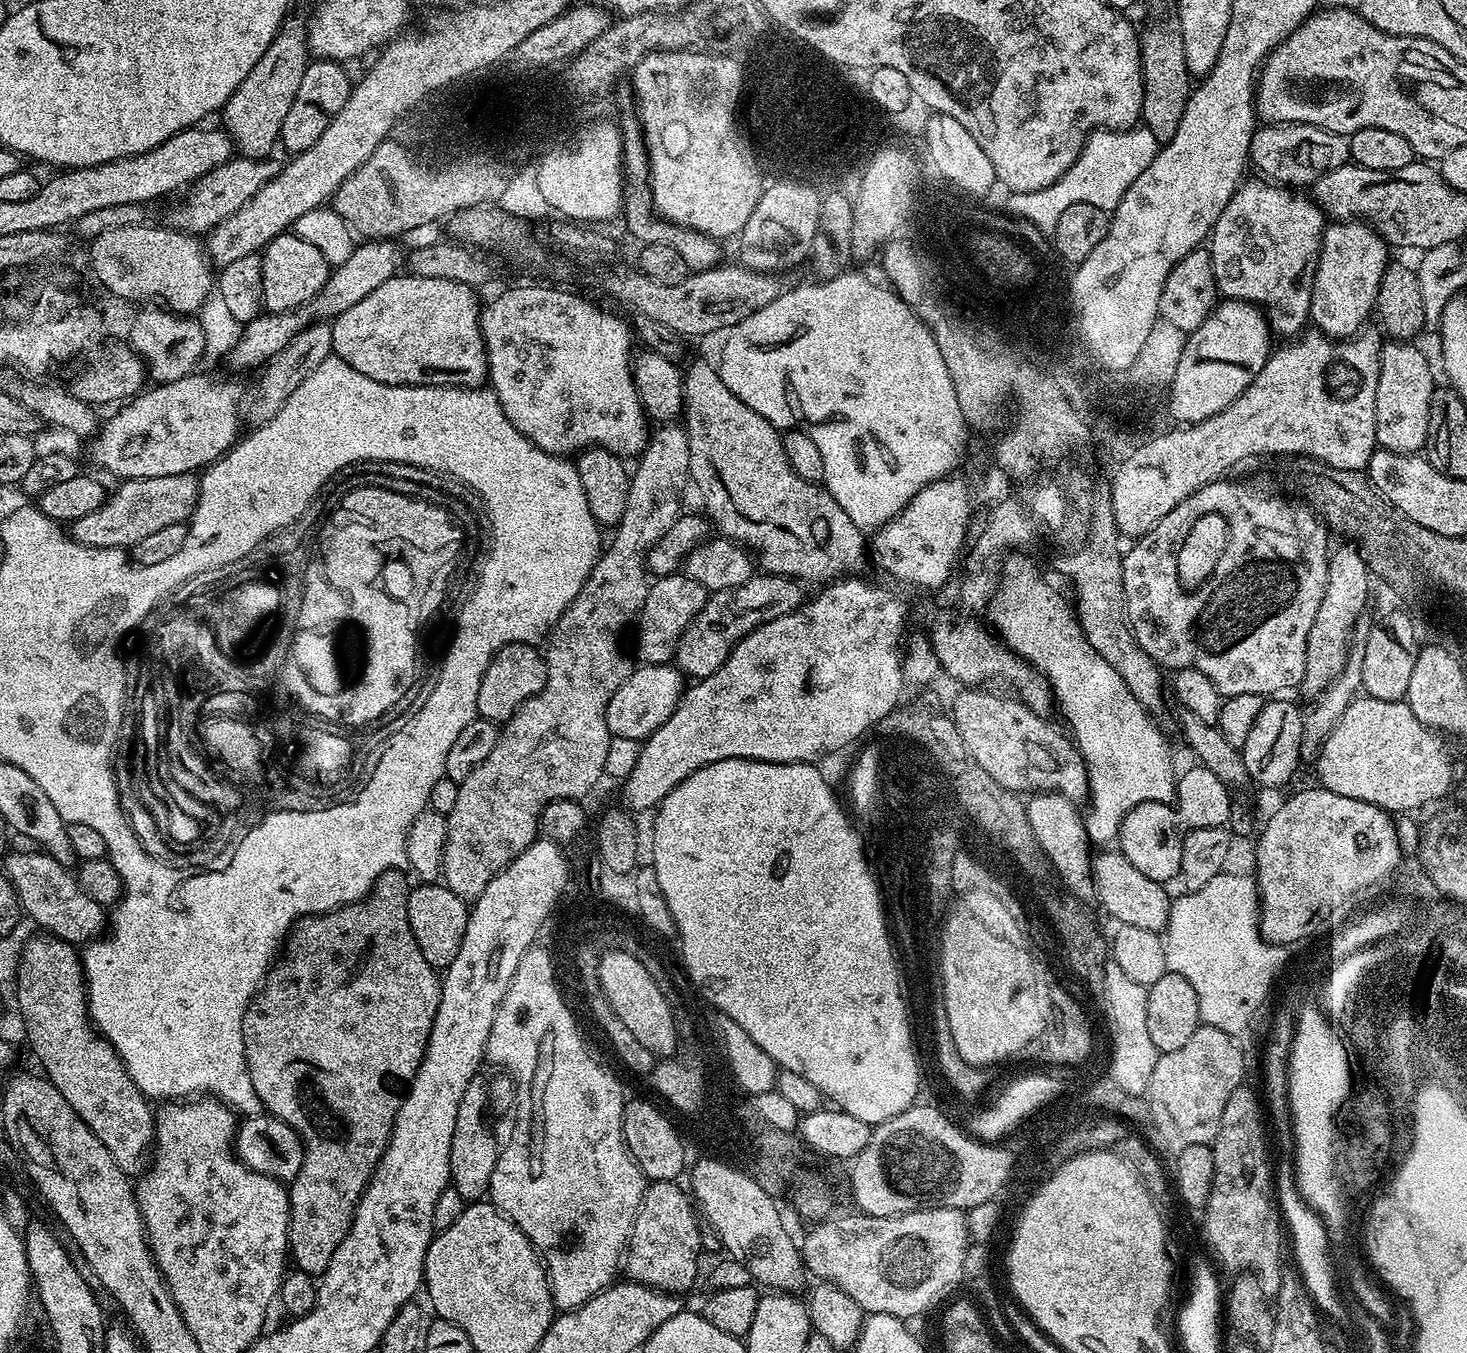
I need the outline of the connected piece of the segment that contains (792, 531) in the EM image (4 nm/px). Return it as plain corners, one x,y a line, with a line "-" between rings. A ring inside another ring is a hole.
696,360
689,368
683,369
684,373
684,411
682,413
682,424
688,434
690,442
690,466
688,474
693,485
700,487
700,496
704,499
703,511
707,517
720,530
719,535
727,538
745,548
749,553
754,554
765,573
774,576
786,576
797,582
805,582
804,580
824,580
820,582
831,582
841,578
852,578
860,572
864,567
869,567
870,556
866,551
866,536
858,526
854,526
854,522
850,522
850,518
846,514
846,510
842,510
842,506
838,506
838,502
834,502
834,498
828,493
827,488
820,484
811,484
806,482
806,478
802,478
790,466
790,462
786,458
786,450
784,449
784,441
781,433
776,433
776,428
769,417
758,414
750,406
746,406
746,402
742,402
742,398
738,398
726,386
726,382
722,382
720,373
715,363
707,364
704,360

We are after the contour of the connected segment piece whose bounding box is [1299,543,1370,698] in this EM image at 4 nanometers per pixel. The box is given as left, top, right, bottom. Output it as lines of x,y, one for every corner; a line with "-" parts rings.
1351,543
1336,548
1326,560
1324,573
1324,593
1322,594
1322,606
1318,606
1318,614
1314,614
1314,626
1310,626
1308,645
1306,646
1306,670
1299,686
1301,693
1305,692
1308,698
1315,698
1342,674
1342,666
1348,657
1348,646
1352,639
1352,629
1356,627
1356,621
1365,615
1364,607
1368,604
1368,582
1370,573
1366,562
1360,556
1360,549

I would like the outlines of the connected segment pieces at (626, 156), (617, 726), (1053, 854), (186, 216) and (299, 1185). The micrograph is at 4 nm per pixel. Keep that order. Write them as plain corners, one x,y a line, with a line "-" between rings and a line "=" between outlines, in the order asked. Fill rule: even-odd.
636,114
619,117
620,135
622,137
622,173
624,179
624,198
622,201
622,220
628,223
628,228
640,239
641,245
665,244
674,246
678,254
682,254
682,262
692,272
702,272
705,268
715,268
721,263
721,245
710,236
694,232
690,228
679,227
663,218
654,211
650,195
648,150
644,142
640,119
=
675,663
645,664
633,667
630,678
614,690
610,702
606,706
606,726
613,736
630,738
643,742
661,728
674,714
680,697
686,691
686,677
=
1041,791
1027,797
1026,809
1029,818
1030,836
1040,844
1049,859
1053,870
1059,877
1059,883
1078,899
1084,900
1093,895
1092,890
1092,857
1088,831
1084,825
1084,816
1076,813
1077,805
1058,792
=
233,158
227,164
220,164
183,193
185,196
180,204
180,212
170,213
167,223
178,232
207,234
223,220
234,215
242,206
246,206
246,202
250,202
250,198
254,198
254,194
258,194
262,186
269,184
280,173
281,167
281,161
276,161
276,158
=
391,868
381,874
372,885
371,892
363,900
355,904
343,904
333,912
322,912
315,916
306,916
297,920
286,937
286,947
272,971
264,977
264,983
252,1000
252,1004
244,1011
242,1018
242,1034
244,1035
244,1053
250,1070
250,1082
254,1082
254,1094
261,1099
261,1106
267,1115
286,1122
286,1126
300,1135
304,1143
302,1170
298,1170
296,1179
291,1181
288,1194
288,1252
296,1259
295,1267
309,1276
319,1277
326,1270
330,1258
334,1258
334,1250
346,1238
356,1213
360,1196
371,1182
372,1176
380,1164
382,1154
388,1148
388,1140
392,1137
392,1127
400,1109
401,1099
412,1079
416,1077
418,1066
424,1057
424,1051
430,1038
430,1030
434,1026
434,1018
440,1005
441,977
437,969
422,958
422,950
418,950
418,942
414,938
414,930
410,930
408,917
408,894
410,883
403,871

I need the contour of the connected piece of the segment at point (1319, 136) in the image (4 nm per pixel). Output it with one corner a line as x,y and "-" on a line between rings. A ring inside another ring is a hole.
1264,124
1252,133
1248,158
1251,167
1253,169
1256,167
1260,171
1257,173
1269,182
1275,182
1281,186
1297,186
1296,184
1311,186
1330,170
1338,170
1342,165
1349,163
1348,137
1341,136
1339,132
1327,132
1309,124

